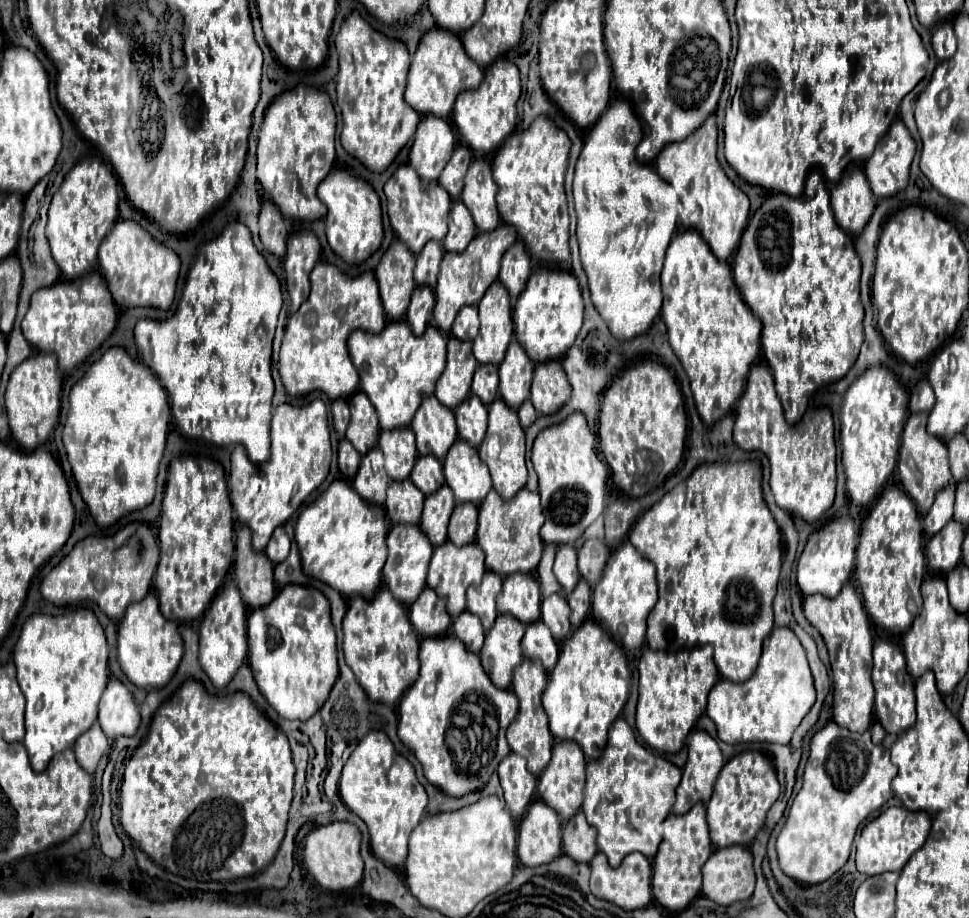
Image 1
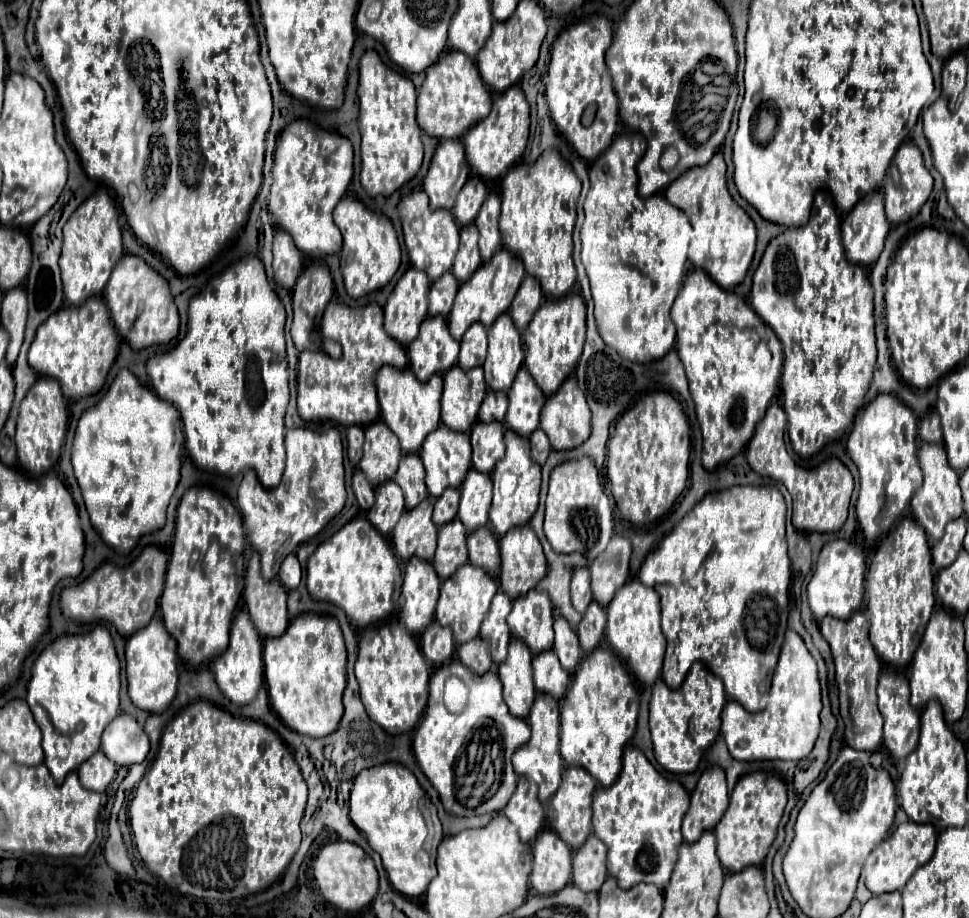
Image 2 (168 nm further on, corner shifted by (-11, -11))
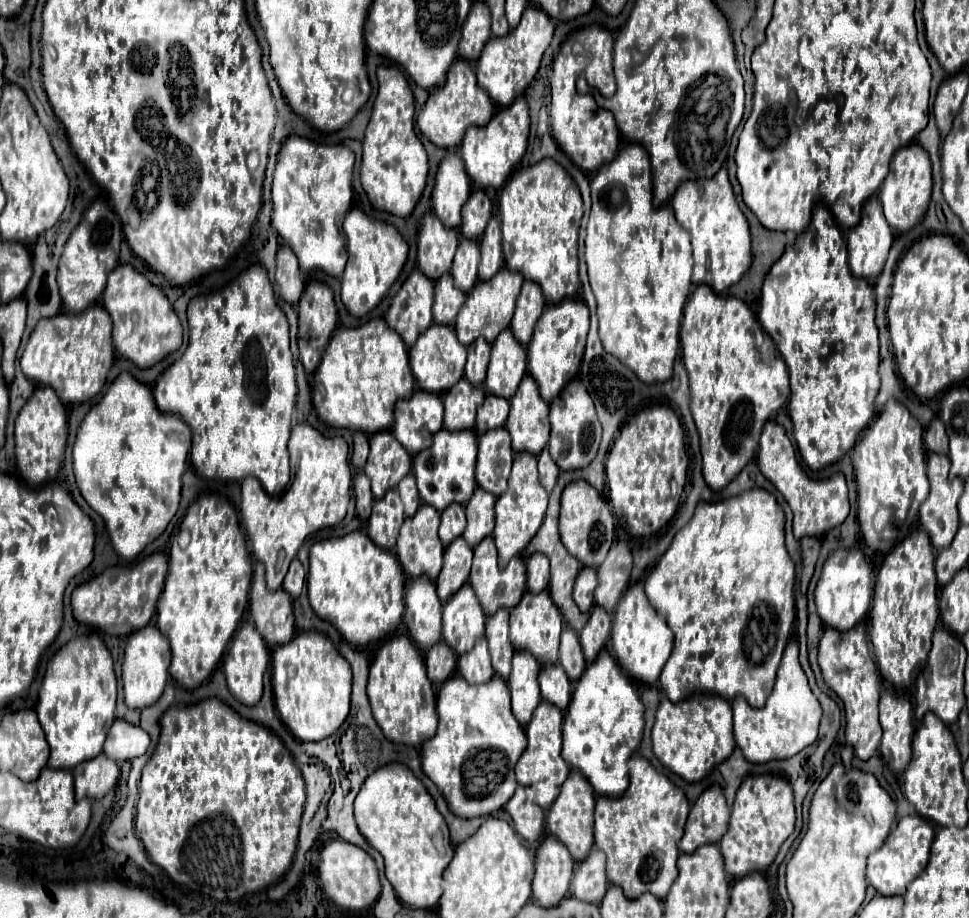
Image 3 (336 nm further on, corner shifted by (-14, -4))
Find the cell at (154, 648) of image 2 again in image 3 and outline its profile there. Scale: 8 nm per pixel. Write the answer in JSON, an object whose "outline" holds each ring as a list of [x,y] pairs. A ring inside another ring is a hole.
{"outline":[[[147,625],[131,633],[131,637],[127,637],[123,675],[121,675],[127,707],[143,709],[143,707],[155,705],[169,681],[169,665],[171,665],[171,645],[167,645],[167,637],[163,637],[159,629],[155,629],[153,625]]]}

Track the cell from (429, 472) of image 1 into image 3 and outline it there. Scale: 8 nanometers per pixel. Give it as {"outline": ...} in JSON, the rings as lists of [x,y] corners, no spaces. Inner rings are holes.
{"outline":[[[447,505],[441,513],[441,525],[439,525],[439,537],[443,545],[449,545],[455,537],[463,535],[465,529],[465,509],[463,505]]]}

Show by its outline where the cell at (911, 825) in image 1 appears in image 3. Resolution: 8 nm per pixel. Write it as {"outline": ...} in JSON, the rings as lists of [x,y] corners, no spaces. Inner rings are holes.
{"outline":[[[919,815],[903,817],[893,827],[893,831],[885,839],[885,843],[875,853],[869,855],[869,859],[867,859],[867,881],[877,889],[877,893],[881,893],[885,897],[903,895],[907,885],[927,865],[929,849],[931,849],[933,839],[935,839],[935,827],[927,819],[923,819]]]}

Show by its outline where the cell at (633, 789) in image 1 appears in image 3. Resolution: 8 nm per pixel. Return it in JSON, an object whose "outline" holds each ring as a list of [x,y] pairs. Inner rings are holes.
{"outline":[[[635,753],[635,755],[631,757],[629,765],[631,765],[631,771],[629,771],[629,787],[625,789],[625,793],[623,793],[621,797],[597,797],[597,803],[595,803],[595,845],[599,845],[599,849],[605,851],[605,855],[607,855],[607,879],[609,879],[611,883],[619,885],[619,887],[625,891],[625,895],[627,895],[629,899],[635,899],[635,897],[639,897],[639,895],[643,895],[643,893],[651,893],[651,895],[655,895],[655,897],[659,897],[659,899],[665,899],[665,895],[669,893],[669,887],[673,885],[673,881],[675,881],[675,877],[677,877],[677,857],[679,857],[677,841],[679,841],[681,835],[683,835],[683,827],[685,827],[687,813],[689,813],[689,801],[687,801],[685,793],[683,793],[681,789],[677,789],[667,777],[659,775],[659,771],[657,771],[645,757],[641,757],[641,755]]]}

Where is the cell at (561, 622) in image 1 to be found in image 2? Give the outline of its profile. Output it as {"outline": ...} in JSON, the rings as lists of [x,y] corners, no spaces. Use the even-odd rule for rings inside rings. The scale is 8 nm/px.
{"outline":[[[556,618],[556,624],[554,624],[554,652],[560,660],[560,664],[570,672],[574,674],[580,660],[582,660],[582,654],[580,654],[580,644],[576,640],[576,632],[572,632],[570,624],[564,620],[564,618]]]}

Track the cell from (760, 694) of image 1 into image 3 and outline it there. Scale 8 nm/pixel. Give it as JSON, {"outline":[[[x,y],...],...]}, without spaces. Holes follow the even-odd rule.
{"outline":[[[795,639],[789,641],[783,653],[779,677],[773,693],[767,699],[767,705],[763,709],[751,709],[751,705],[747,705],[743,697],[735,697],[735,701],[731,701],[731,709],[733,709],[735,741],[743,751],[745,759],[751,763],[789,759],[815,743],[819,721],[821,721],[821,705],[809,687],[807,675],[801,669],[799,645]]]}

